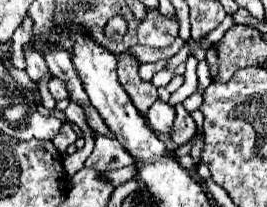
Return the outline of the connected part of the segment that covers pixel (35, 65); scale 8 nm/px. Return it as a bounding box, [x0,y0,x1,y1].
[24,44,50,82]

